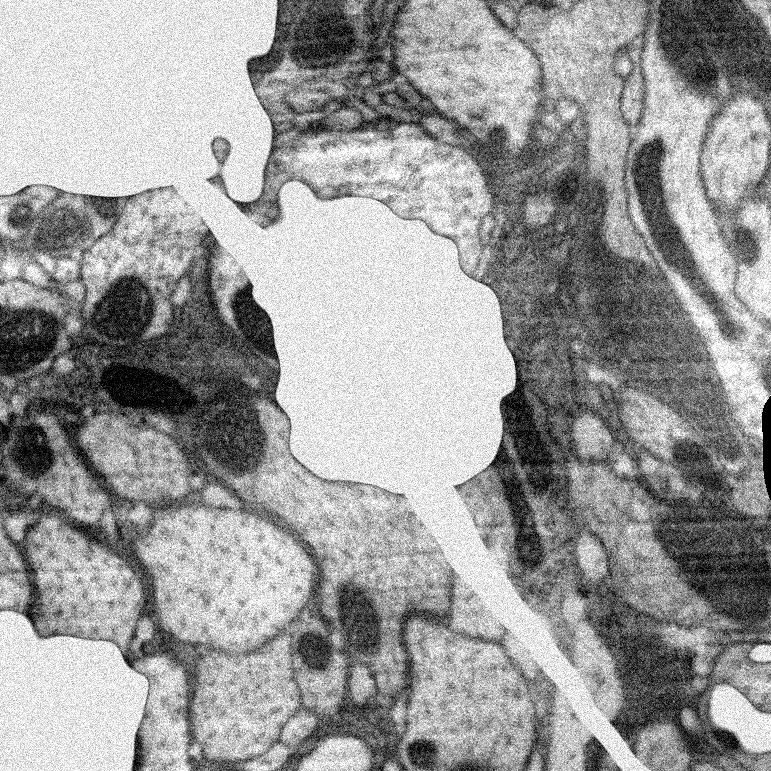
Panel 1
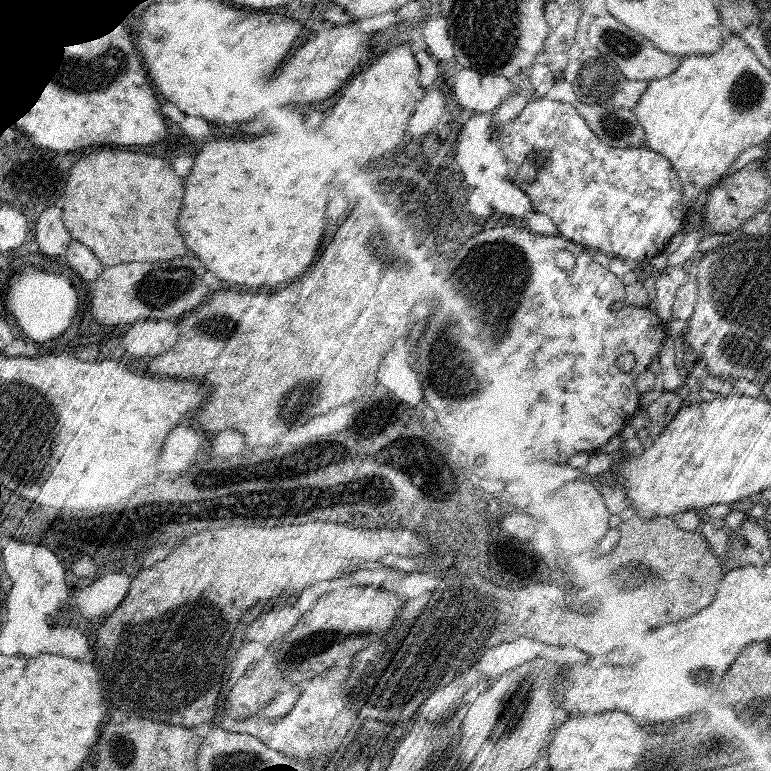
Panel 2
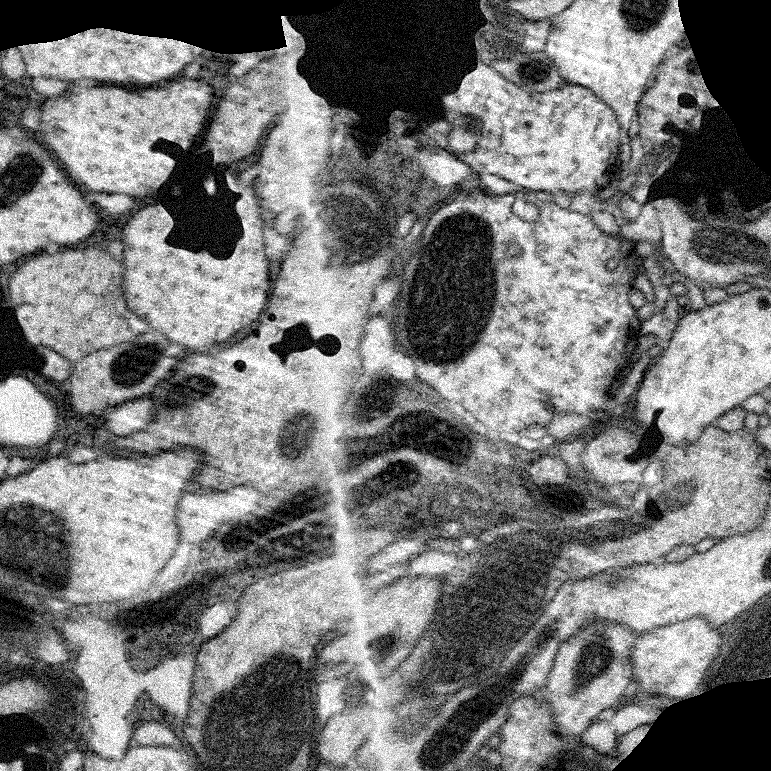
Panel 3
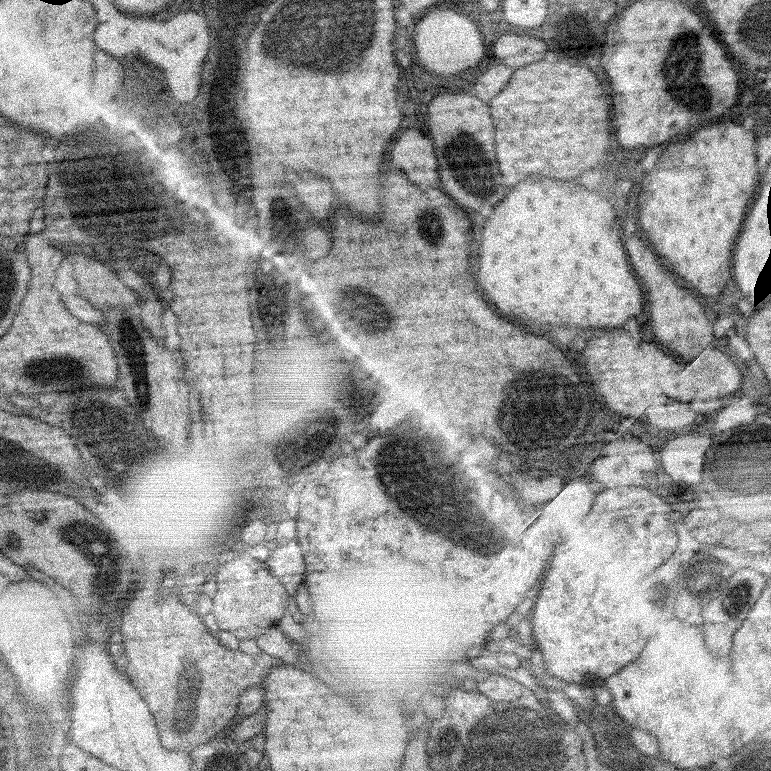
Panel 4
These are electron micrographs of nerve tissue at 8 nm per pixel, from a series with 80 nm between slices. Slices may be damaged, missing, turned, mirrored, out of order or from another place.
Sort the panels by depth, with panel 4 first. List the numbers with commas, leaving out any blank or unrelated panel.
4, 2, 3, 1

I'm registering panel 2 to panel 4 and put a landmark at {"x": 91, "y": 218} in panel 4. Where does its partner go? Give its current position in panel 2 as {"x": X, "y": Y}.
{"x": 199, "y": 674}

